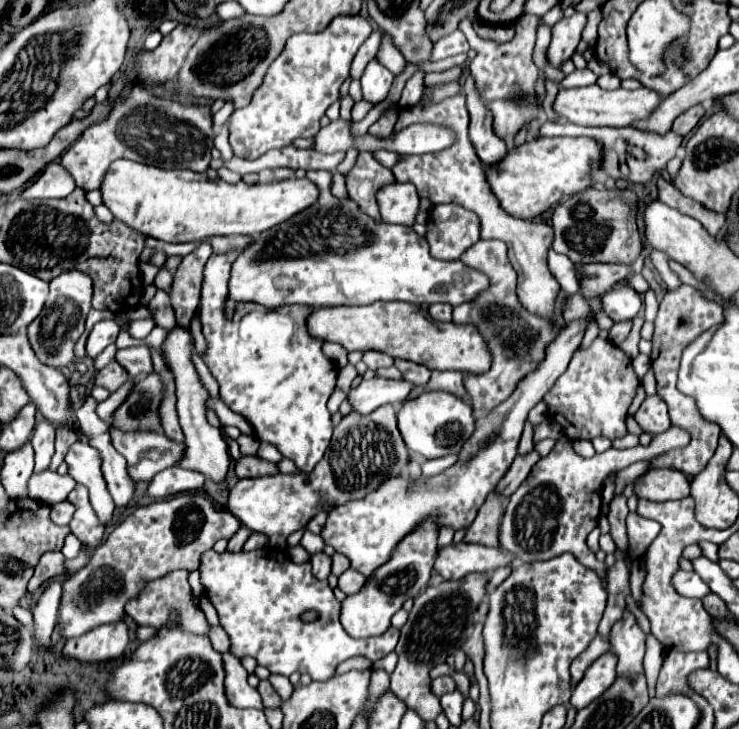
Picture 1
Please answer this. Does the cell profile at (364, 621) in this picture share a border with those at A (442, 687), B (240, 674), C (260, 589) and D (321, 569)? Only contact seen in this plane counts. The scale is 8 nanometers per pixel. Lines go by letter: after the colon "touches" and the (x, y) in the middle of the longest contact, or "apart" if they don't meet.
A: apart
B: apart
C: touches (354, 636)
D: apart

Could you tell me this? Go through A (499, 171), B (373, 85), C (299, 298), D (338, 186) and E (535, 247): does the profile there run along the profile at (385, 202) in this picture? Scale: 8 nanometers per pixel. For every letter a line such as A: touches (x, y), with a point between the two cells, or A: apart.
A: apart
B: apart
C: touches (395, 223)
D: apart
E: touches (412, 185)

